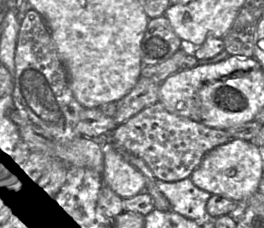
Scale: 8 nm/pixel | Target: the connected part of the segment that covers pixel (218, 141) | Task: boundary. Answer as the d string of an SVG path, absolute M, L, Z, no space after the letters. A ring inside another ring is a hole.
M158 101L117 125L110 133L109 140L113 147L121 147L142 159L156 179L177 182L190 178L204 156L212 149L229 142L231 137L226 130L211 128L174 115Z

